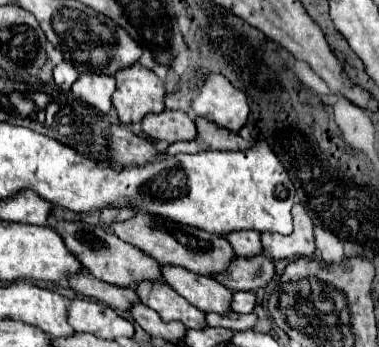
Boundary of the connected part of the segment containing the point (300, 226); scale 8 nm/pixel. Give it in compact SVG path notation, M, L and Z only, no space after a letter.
M301 204L293 206L293 232L289 236L281 236L277 232L263 232L261 244L265 256L279 260L279 258L299 258L299 256L313 256L315 242L313 242L313 222L307 216Z

